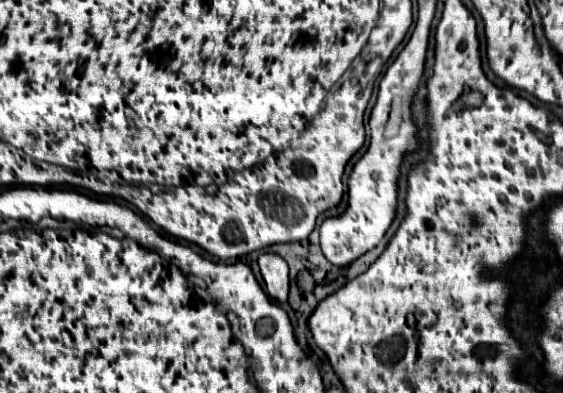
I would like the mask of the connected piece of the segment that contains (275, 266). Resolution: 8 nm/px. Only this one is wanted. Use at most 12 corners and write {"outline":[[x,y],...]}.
{"outline":[[275,253],[259,255],[267,293],[285,303],[289,267]]}

